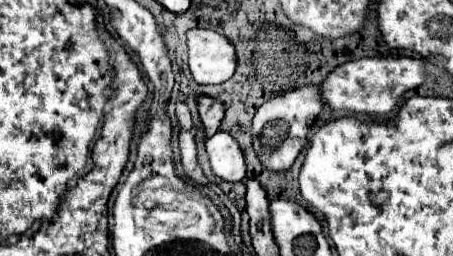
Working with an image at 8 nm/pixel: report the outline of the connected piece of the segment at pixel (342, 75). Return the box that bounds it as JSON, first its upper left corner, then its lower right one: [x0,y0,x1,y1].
[321,56,427,116]

